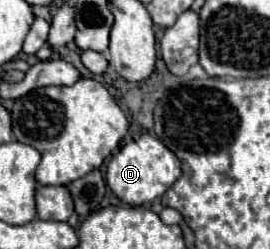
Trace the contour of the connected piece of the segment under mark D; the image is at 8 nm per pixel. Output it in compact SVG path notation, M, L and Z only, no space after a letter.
M143 134L139 140L127 142L121 146L117 154L107 164L107 184L113 190L113 194L123 200L129 206L143 206L153 202L155 198L163 196L163 192L179 178L181 174L181 162L151 134Z

